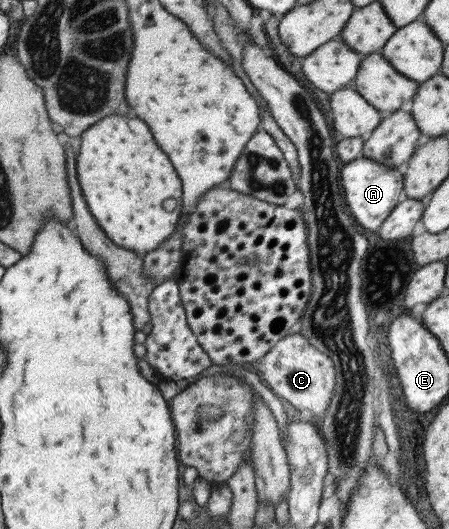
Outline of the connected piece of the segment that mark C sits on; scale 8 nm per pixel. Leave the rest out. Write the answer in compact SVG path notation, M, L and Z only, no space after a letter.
M299 333L281 338L265 356L251 364L251 371L262 376L272 393L281 399L290 411L300 411L314 421L323 417L334 394L333 362L324 353L313 348Z

